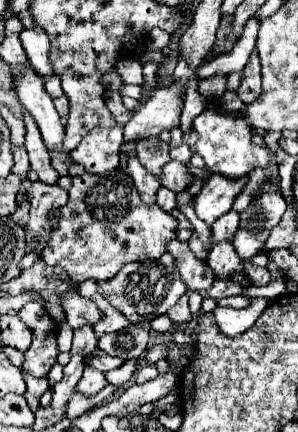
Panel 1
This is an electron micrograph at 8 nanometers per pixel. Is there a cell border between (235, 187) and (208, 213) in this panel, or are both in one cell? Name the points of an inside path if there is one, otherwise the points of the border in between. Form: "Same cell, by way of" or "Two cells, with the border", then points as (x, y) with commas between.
Same cell, by way of (215, 194)

